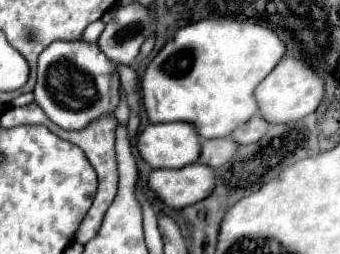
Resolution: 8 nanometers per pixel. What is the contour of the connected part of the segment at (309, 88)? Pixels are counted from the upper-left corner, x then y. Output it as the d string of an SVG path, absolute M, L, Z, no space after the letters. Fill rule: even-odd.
M286 55L274 69L272 73L256 87L256 99L260 105L260 115L272 123L290 123L290 121L298 121L310 113L314 113L320 105L320 99L324 97L324 81L320 79L320 75L316 75L316 71L312 71L312 67L308 67L308 63L304 63L302 59L296 59L292 55Z

